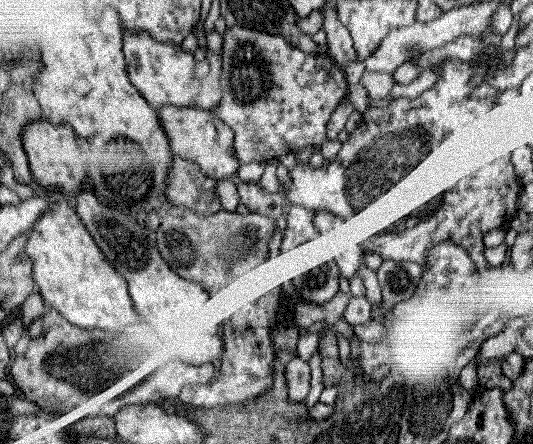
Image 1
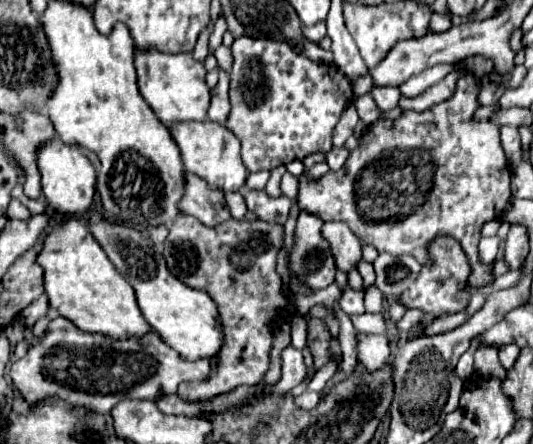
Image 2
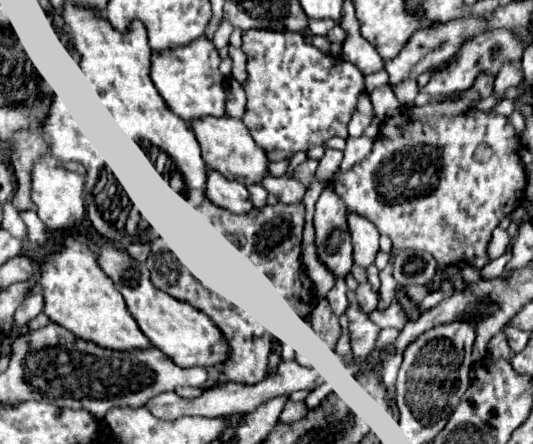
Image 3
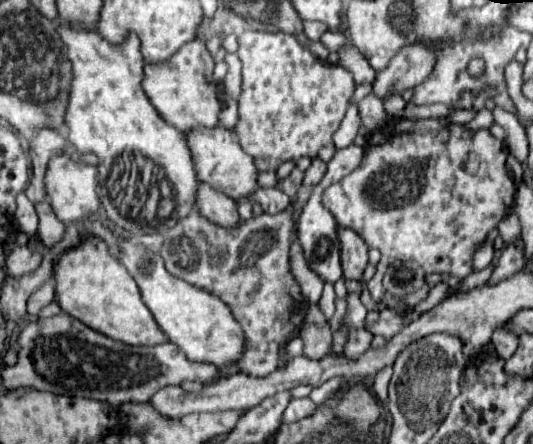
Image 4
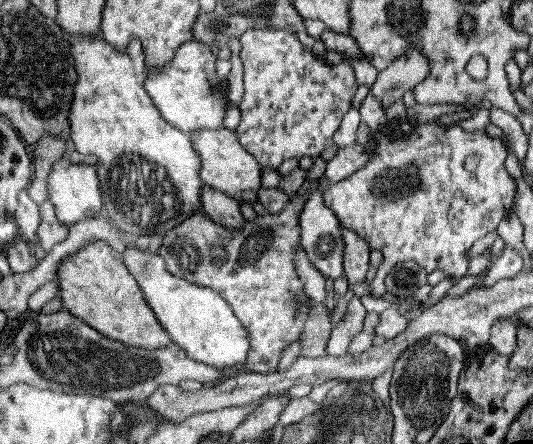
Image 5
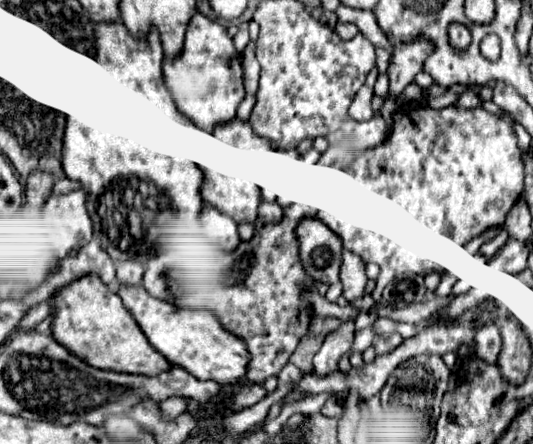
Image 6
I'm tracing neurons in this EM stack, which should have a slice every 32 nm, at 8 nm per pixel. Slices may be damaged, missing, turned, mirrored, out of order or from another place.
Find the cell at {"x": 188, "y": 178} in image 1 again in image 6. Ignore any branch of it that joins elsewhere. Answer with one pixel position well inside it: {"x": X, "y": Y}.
{"x": 219, "y": 229}

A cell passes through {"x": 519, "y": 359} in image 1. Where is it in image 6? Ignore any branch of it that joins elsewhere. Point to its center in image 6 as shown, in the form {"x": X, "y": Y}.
{"x": 487, "y": 340}

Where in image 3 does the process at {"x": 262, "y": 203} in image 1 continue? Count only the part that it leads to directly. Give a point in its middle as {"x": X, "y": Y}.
{"x": 288, "y": 189}

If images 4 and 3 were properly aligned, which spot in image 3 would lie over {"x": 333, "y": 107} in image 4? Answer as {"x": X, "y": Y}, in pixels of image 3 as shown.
{"x": 344, "y": 98}

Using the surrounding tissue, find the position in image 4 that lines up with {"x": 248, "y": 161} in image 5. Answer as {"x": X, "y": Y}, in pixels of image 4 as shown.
{"x": 248, "y": 161}

